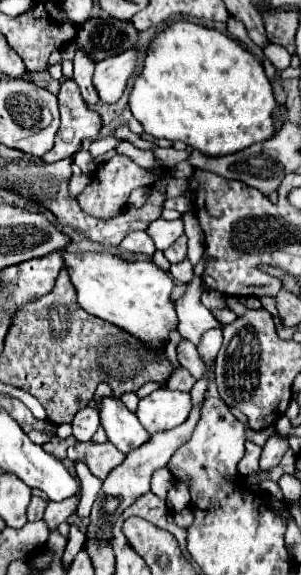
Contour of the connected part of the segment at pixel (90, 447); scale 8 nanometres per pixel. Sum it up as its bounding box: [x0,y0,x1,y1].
[67,440,125,480]

